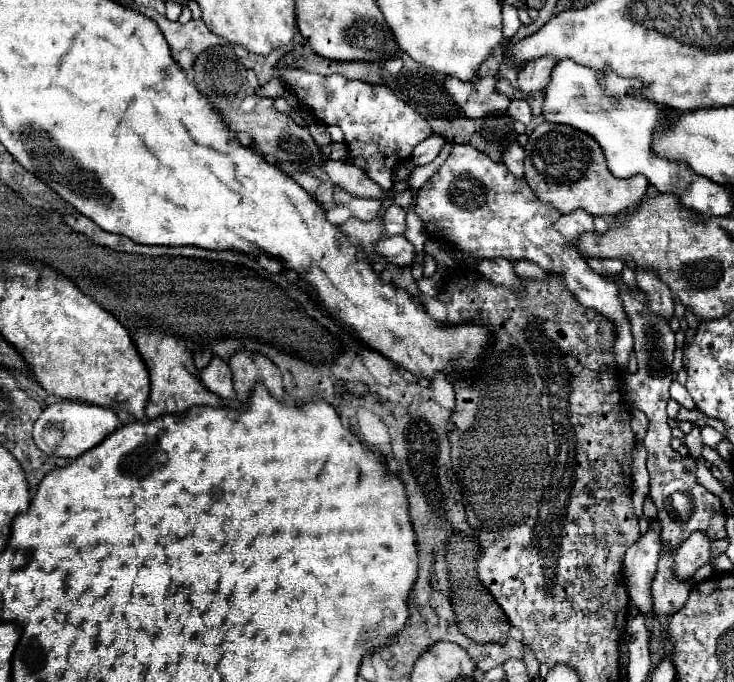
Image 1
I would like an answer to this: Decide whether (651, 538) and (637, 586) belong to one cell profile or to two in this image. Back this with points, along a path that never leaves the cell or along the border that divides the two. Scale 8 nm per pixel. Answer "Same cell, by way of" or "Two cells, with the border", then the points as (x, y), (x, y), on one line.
Same cell, by way of (652, 548), (648, 560)

